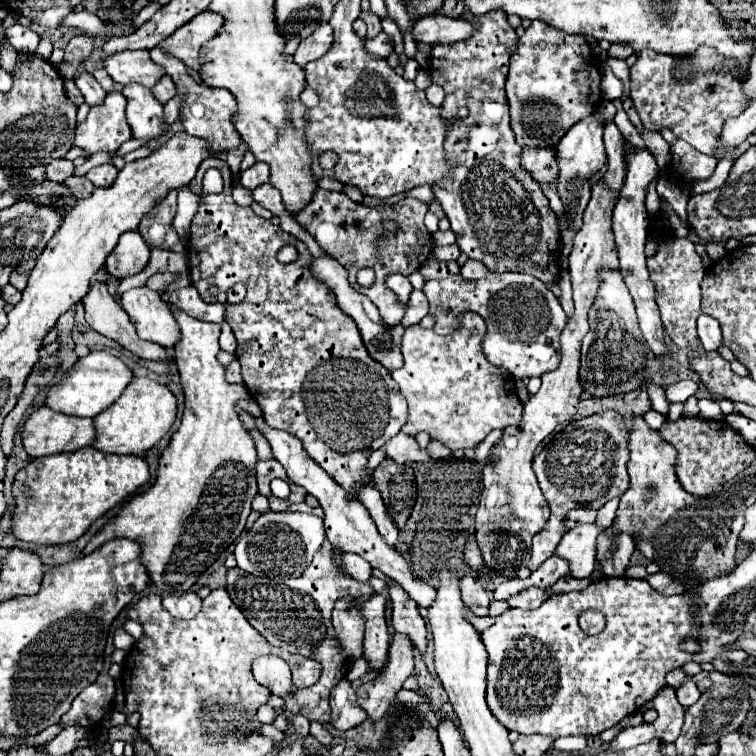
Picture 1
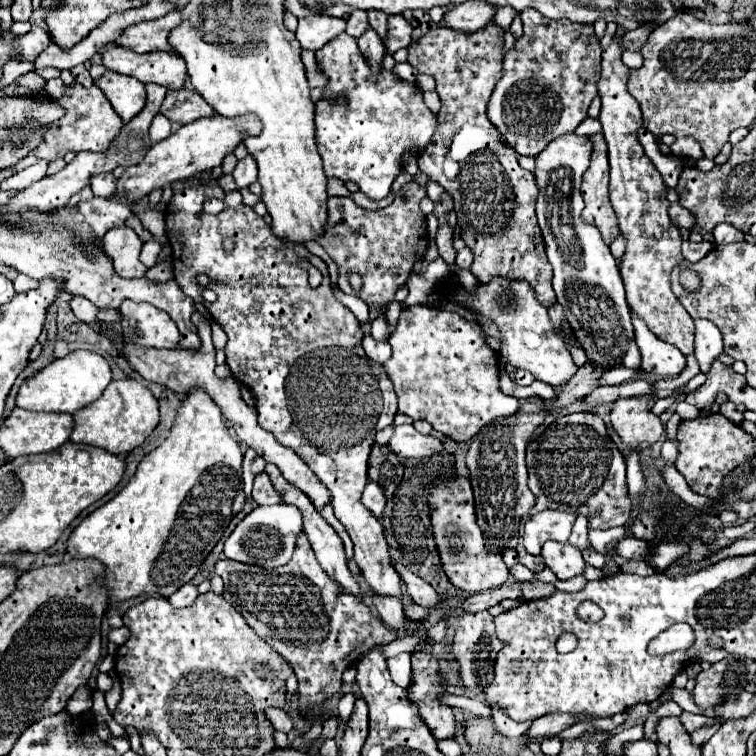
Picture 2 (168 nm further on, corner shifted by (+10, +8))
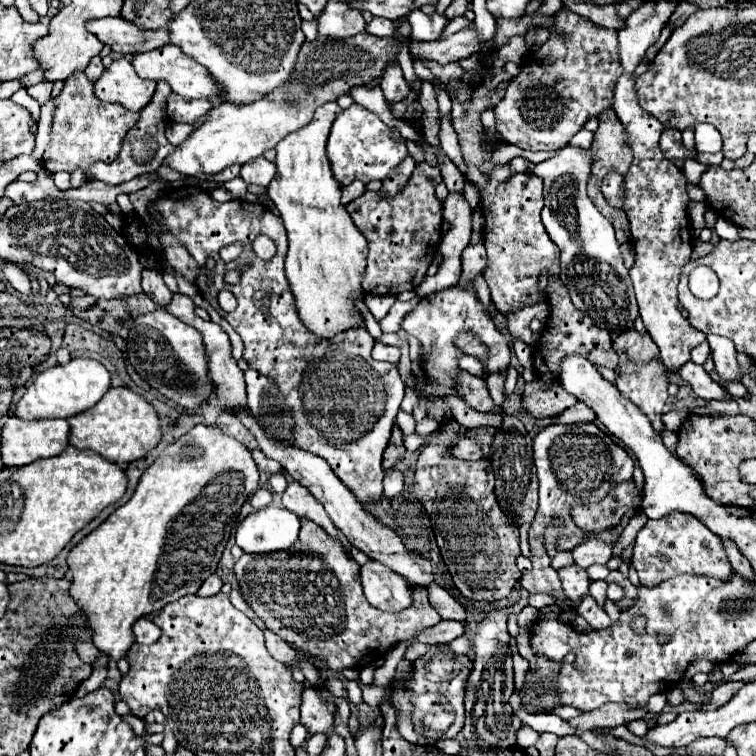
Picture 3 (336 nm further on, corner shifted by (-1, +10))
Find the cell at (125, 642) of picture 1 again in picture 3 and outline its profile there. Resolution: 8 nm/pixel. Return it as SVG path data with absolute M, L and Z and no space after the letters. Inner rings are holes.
M138 619L134 623L134 635L136 635L136 643L150 645L150 643L156 643L160 639L162 631L150 619Z

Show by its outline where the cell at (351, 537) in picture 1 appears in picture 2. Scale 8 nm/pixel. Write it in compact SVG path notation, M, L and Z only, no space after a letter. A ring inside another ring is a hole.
M391 561L391 563L395 567L395 571L399 573L401 581L405 581L407 593L413 599L413 603L423 605L423 607L433 607L439 601L439 595L435 593L435 589L427 581L423 581L415 573L411 573L403 563L399 563L399 561Z

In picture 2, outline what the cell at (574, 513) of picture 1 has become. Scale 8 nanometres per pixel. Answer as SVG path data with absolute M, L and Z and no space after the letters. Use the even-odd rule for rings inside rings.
M541 511L537 515L531 515L529 521L525 523L525 533L523 533L525 549L531 555L539 555L547 539L567 541L575 519L577 515L567 511Z

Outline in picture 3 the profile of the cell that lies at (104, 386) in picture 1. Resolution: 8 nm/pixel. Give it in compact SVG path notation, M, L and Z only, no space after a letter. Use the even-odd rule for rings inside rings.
M72 359L68 365L56 365L42 371L18 401L14 415L20 419L68 419L94 407L110 389L110 373L94 359Z

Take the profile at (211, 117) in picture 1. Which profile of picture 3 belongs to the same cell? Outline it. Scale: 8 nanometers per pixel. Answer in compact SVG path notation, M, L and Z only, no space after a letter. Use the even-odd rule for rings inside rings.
M170 93L166 119L170 123L196 123L210 109L212 109L212 103L208 99L186 99L176 93Z

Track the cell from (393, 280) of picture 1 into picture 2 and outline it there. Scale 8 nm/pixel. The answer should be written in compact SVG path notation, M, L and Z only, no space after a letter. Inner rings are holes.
M391 301L391 303L387 305L387 311L385 311L385 319L391 323L391 331L389 331L389 333L393 333L395 323L397 323L397 319L399 319L399 313L401 313L401 303L399 303L399 301Z

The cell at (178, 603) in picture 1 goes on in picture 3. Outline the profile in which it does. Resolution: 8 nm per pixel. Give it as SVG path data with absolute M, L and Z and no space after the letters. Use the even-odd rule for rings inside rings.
M210 575L210 577L202 583L202 587L198 589L198 595L202 595L202 597L216 595L216 593L220 593L222 585L224 585L224 581L222 581L218 575Z

